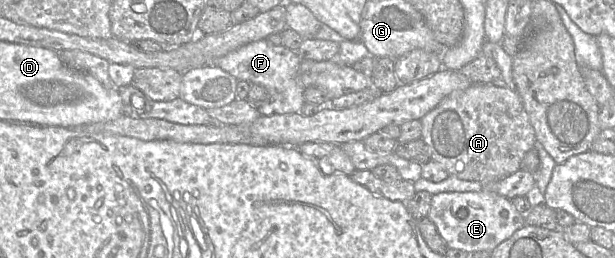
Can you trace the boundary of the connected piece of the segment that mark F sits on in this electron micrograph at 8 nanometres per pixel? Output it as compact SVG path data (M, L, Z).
M267 39L245 44L223 57L213 65L230 73L238 81L261 85L267 91L267 99L258 107L260 116L273 114L298 113L305 103L305 88L297 82L297 74L302 59L297 52L280 45L276 46Z

